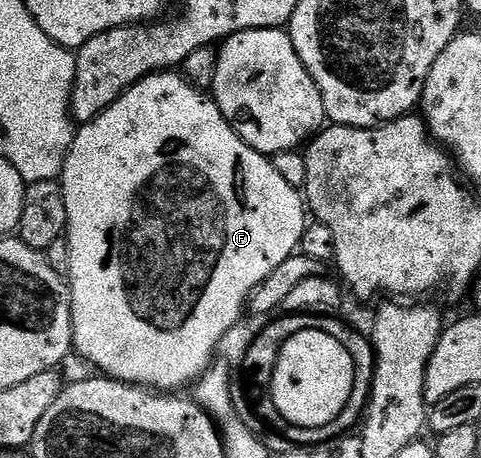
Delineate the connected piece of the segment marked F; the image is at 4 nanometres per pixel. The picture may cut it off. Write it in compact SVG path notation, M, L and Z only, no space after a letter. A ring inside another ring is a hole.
M180 72L148 74L138 84L131 86L114 105L107 106L93 122L83 123L75 131L72 147L69 148L64 161L62 185L66 196L66 212L68 213L68 228L66 231L68 239L68 272L66 281L72 295L72 345L75 353L81 354L101 375L114 378L118 382L131 382L133 386L146 386L157 392L180 392L183 391L183 386L191 387L195 380L202 377L204 370L211 366L213 359L217 357L216 345L223 340L224 334L230 333L235 328L236 321L243 314L246 314L248 297L252 295L254 288L258 288L258 284L262 284L262 280L266 280L266 276L270 276L270 272L274 272L274 268L278 268L278 264L282 264L282 260L286 260L291 254L299 251L300 241L304 235L306 225L306 199L303 193L297 187L286 184L286 180L282 180L282 175L278 172L278 168L274 168L271 157L258 153L240 139L238 132L234 132L234 128L226 120L226 116L222 116L215 98L209 96L205 91L199 90L197 86L193 86Z

